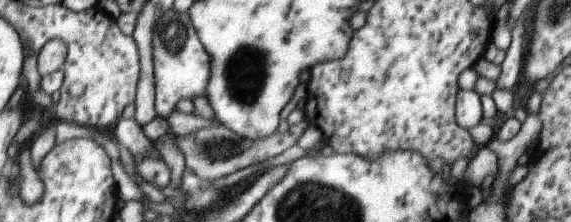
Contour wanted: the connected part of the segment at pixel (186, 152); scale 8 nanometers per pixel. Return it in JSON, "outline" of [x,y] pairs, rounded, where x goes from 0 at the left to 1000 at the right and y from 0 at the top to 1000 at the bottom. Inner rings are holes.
{"outline":[[[275,523],[273,532],[270,532],[270,541],[266,541],[266,550],[263,550],[263,559],[257,559],[256,568],[252,568],[252,595],[256,599],[256,613],[259,613],[259,622],[266,635],[266,640],[277,640],[277,631],[284,631],[284,622],[287,622],[287,613],[291,613],[291,604],[299,604],[305,617],[305,631],[308,631],[308,644],[312,649],[312,667],[315,667],[315,676],[319,680],[319,703],[322,703],[322,748],[326,757],[326,766],[329,766],[329,775],[336,775],[336,784],[354,802],[354,811],[378,811],[378,802],[389,802],[389,793],[396,793],[398,784],[413,775],[415,766],[420,766],[424,757],[431,757],[431,748],[438,748],[438,739],[448,739],[448,730],[459,730],[461,721],[466,721],[468,712],[473,712],[476,703],[483,703],[485,694],[490,694],[490,685],[496,685],[497,676],[508,667],[510,658],[515,658],[515,649],[518,649],[518,635],[522,631],[524,613],[529,604],[529,595],[538,577],[538,550],[536,541],[527,541],[525,550],[522,550],[522,559],[518,559],[518,568],[504,568],[504,590],[499,604],[487,604],[485,595],[480,595],[480,604],[476,613],[466,613],[464,626],[452,626],[452,631],[434,631],[434,622],[424,622],[424,613],[413,613],[413,604],[410,604],[410,595],[406,595],[406,586],[399,586],[399,577],[396,577],[394,568],[378,568],[378,559],[371,559],[371,568],[364,568],[364,577],[350,577],[350,586],[343,586],[343,595],[336,595],[336,604],[329,604],[329,613],[305,613],[299,595],[298,595],[298,559],[294,554],[294,536],[287,532],[284,523]]]}

